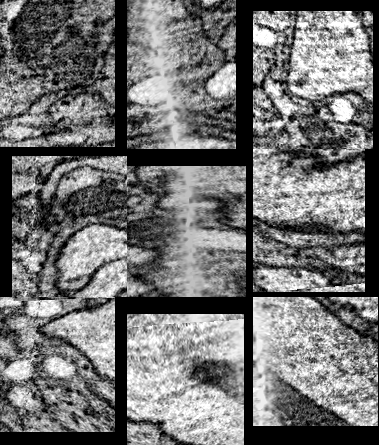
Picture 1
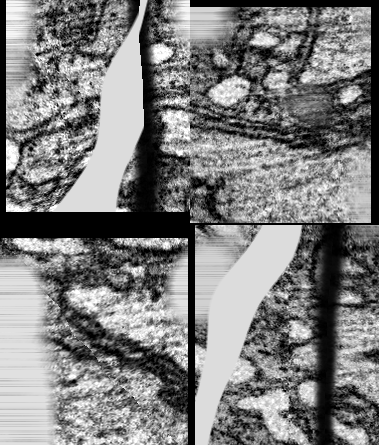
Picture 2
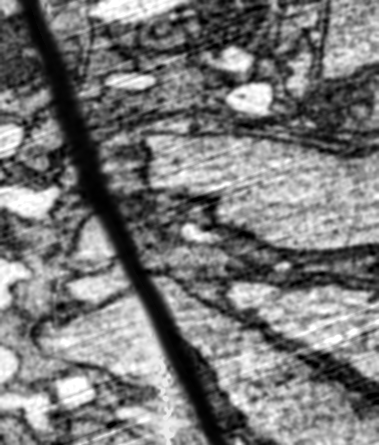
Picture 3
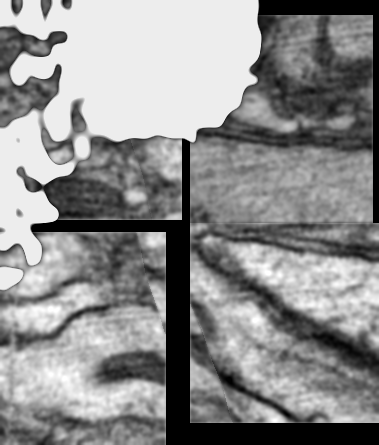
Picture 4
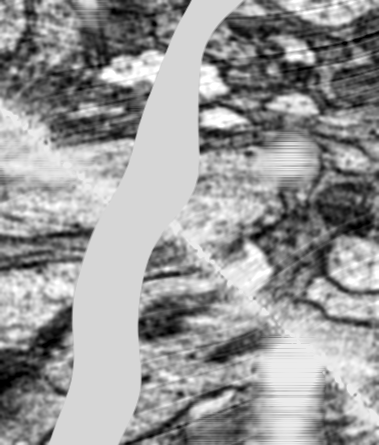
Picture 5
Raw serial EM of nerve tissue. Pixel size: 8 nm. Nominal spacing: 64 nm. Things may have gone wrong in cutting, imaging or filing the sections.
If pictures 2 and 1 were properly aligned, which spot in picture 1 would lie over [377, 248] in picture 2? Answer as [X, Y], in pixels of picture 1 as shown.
[151, 238]

